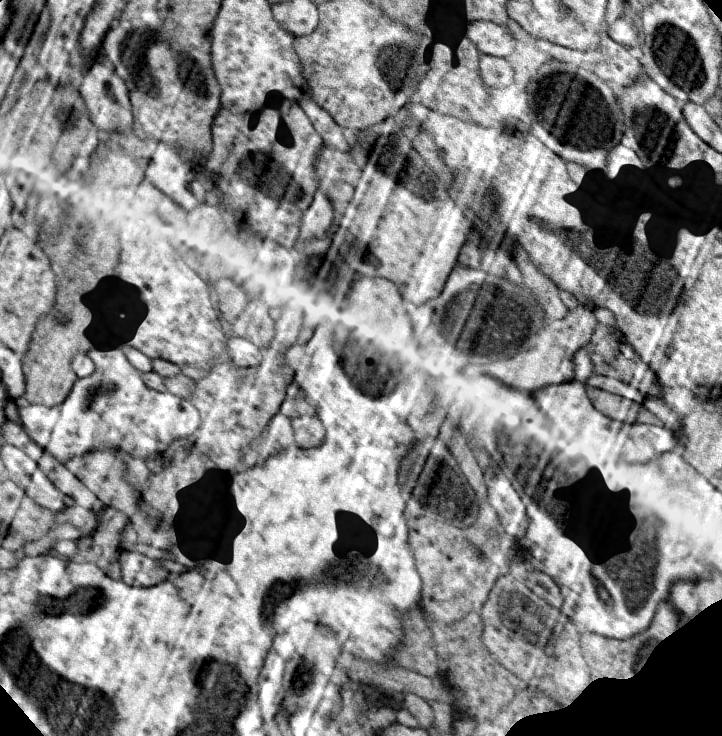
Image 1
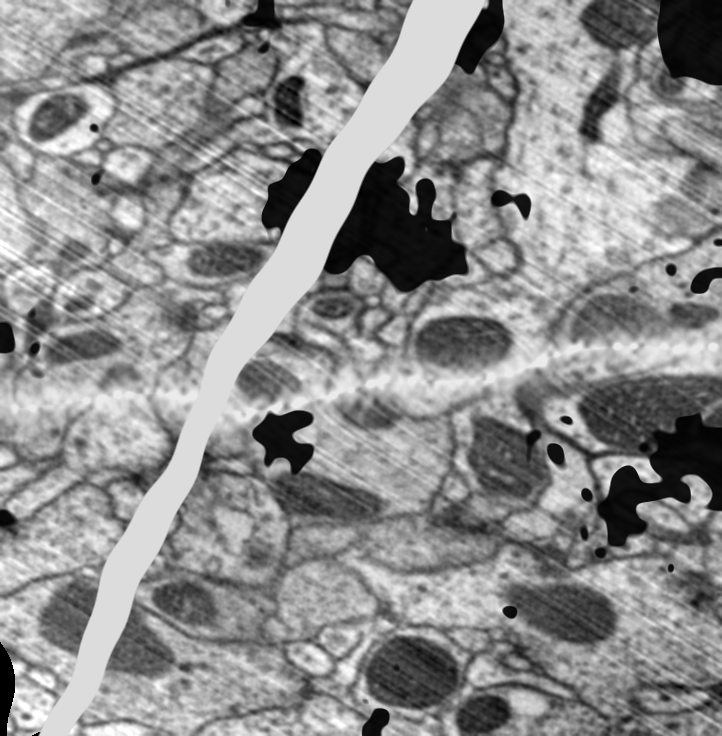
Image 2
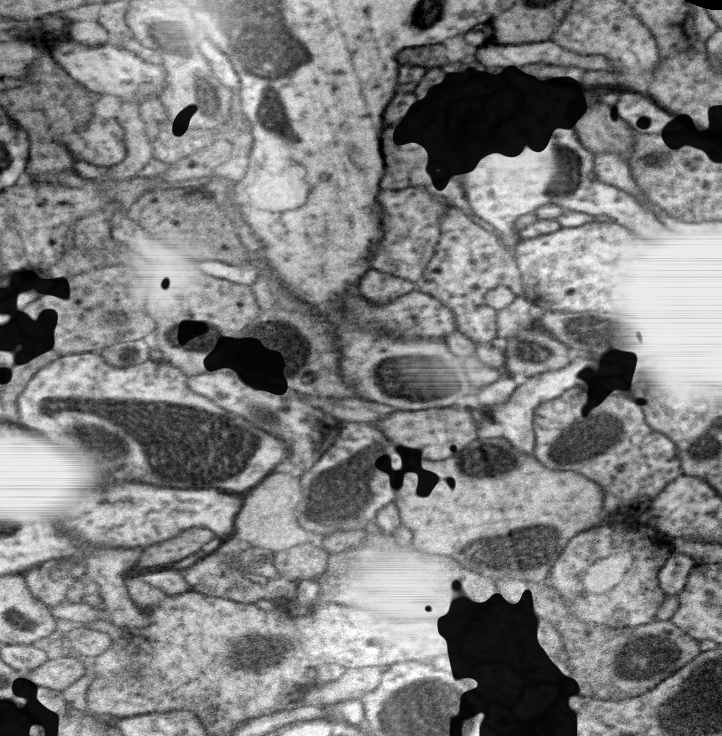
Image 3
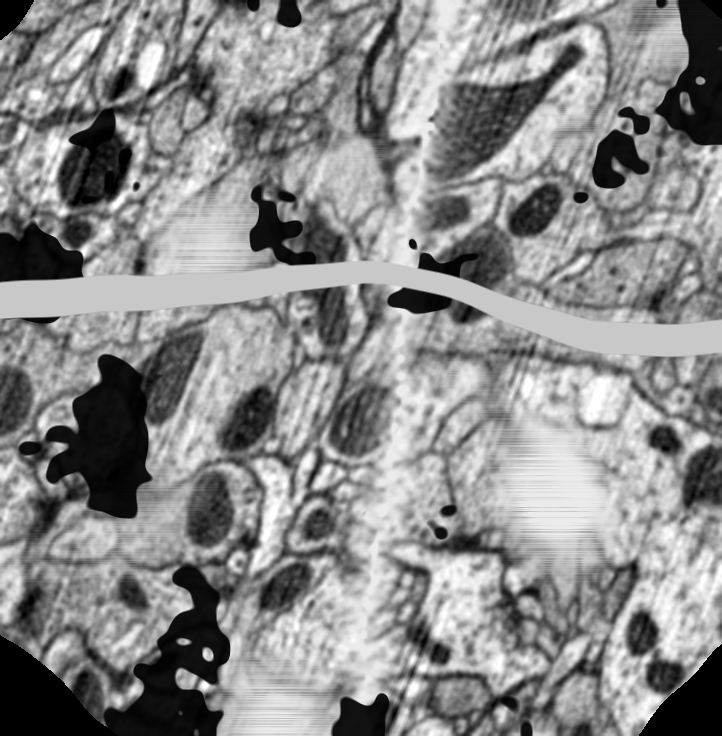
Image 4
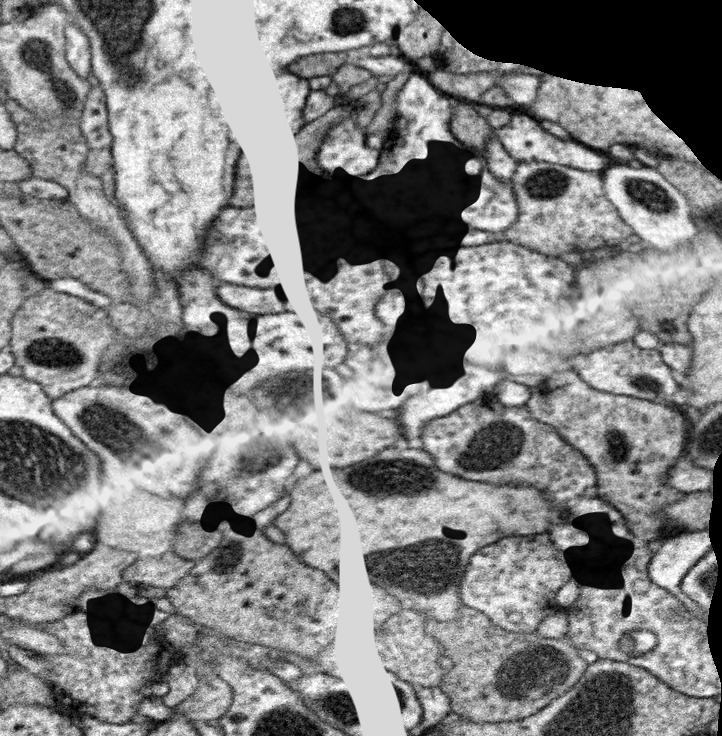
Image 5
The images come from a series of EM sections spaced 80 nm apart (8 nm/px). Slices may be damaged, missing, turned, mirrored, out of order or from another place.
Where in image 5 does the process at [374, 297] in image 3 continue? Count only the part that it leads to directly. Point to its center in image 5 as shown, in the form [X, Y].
[256, 300]

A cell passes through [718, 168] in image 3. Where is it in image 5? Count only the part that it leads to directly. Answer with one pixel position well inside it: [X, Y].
[562, 208]

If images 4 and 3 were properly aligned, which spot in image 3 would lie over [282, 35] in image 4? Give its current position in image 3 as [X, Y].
[212, 650]

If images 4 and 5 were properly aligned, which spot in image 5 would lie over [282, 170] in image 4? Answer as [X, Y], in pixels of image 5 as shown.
[176, 582]

